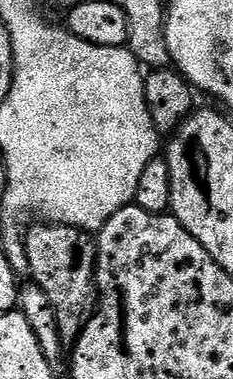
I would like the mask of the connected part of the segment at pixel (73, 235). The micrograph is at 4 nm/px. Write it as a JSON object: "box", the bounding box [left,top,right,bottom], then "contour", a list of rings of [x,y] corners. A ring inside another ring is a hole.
{"box":[24,222,98,341],"contour":[[[38,222],[35,225],[24,236],[26,264],[34,275],[31,276],[33,283],[44,290],[44,294],[48,294],[48,302],[52,302],[59,337],[63,341],[77,341],[96,308],[98,250],[95,237],[81,228],[69,228],[66,224]]]}

